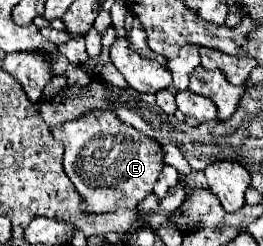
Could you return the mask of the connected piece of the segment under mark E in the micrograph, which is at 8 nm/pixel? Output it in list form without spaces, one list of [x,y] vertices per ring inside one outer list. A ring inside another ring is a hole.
[[[87,114],[79,120],[65,122],[53,130],[53,136],[63,142],[65,156],[63,166],[67,168],[67,176],[73,182],[75,190],[85,200],[85,212],[115,212],[115,210],[137,210],[139,202],[153,192],[153,184],[159,178],[163,168],[163,152],[151,146],[143,146],[139,142],[139,132],[129,124],[119,122],[115,114]]]

